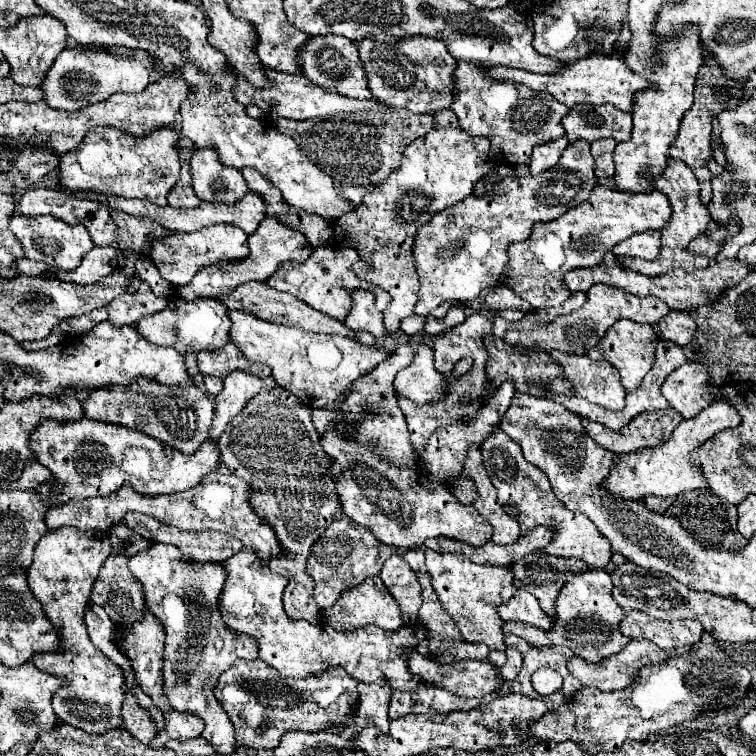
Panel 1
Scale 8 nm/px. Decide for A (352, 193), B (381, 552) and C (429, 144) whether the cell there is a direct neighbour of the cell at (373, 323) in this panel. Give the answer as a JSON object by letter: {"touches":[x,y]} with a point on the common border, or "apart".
{"A":"apart","B":"apart","C":{"touches":[385,326]}}

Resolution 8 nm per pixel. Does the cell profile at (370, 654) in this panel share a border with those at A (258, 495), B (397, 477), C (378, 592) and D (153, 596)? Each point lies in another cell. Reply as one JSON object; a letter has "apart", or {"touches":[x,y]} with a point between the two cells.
{"A":{"touches":[282,598]},"B":"apart","C":{"touches":[390,630]},"D":{"touches":[223,620]}}

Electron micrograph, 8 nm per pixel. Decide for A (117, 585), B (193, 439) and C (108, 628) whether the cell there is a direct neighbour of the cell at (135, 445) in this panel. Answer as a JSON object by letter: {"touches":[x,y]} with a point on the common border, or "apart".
{"A":"apart","B":{"touches":[131,429]},"C":"apart"}

